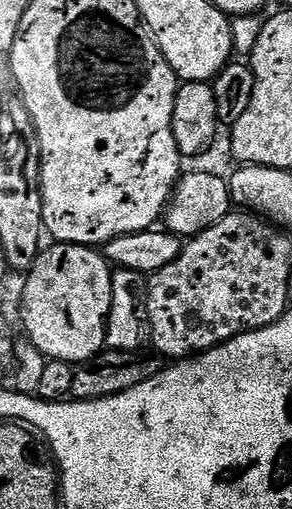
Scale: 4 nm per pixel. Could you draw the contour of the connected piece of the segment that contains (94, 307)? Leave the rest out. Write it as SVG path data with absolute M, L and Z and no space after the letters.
M51 243L39 251L36 262L25 277L21 327L31 344L52 360L79 365L103 351L106 342L106 317L112 306L112 268L101 251L84 244Z

